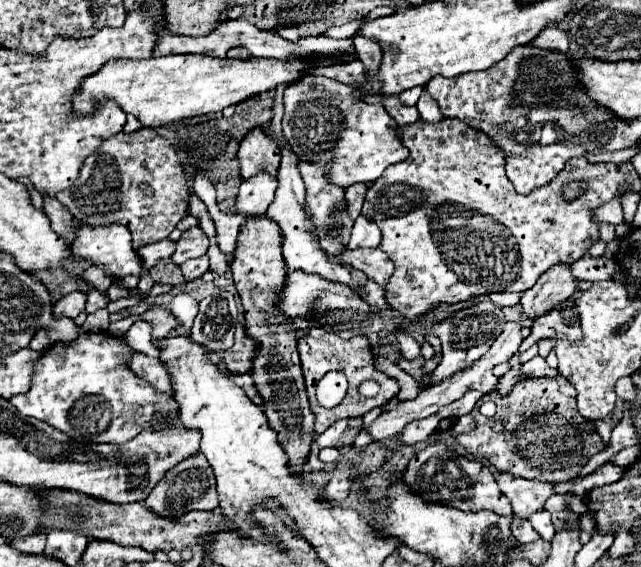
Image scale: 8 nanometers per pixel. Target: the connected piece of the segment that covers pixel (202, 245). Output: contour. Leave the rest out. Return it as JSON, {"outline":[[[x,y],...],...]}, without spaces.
{"outline":[[[192,226],[182,234],[182,238],[176,242],[176,252],[172,256],[174,264],[184,264],[190,258],[198,258],[206,254],[208,250],[208,238],[202,232],[200,226]]]}

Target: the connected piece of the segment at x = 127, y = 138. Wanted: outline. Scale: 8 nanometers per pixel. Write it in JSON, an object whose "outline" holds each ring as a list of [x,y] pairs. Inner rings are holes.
{"outline":[[[140,128],[132,134],[116,134],[106,140],[82,166],[74,190],[58,194],[74,222],[88,226],[122,224],[130,230],[134,250],[168,238],[180,220],[190,214],[190,188],[178,150],[154,128]],[[94,168],[94,178],[92,176]]]}

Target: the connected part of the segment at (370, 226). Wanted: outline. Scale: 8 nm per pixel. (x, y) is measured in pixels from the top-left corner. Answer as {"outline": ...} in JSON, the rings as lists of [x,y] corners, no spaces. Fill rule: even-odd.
{"outline":[[[358,216],[352,226],[352,236],[350,236],[348,248],[354,250],[354,248],[378,248],[378,246],[380,246],[378,226],[372,220]]]}

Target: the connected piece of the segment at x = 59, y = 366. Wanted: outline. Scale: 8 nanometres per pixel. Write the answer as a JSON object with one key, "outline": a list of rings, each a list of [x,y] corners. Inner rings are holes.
{"outline":[[[86,332],[76,346],[56,344],[48,348],[34,368],[30,390],[26,394],[16,394],[10,402],[20,414],[44,420],[74,440],[124,444],[150,428],[150,418],[156,410],[162,410],[162,414],[170,418],[176,414],[176,402],[168,394],[156,392],[130,370],[128,362],[134,354],[136,352],[116,336]],[[76,414],[80,414],[80,422],[70,422]]]}

